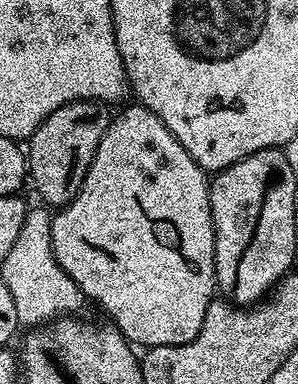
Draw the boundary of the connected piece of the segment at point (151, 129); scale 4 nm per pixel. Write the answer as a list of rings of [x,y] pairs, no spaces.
[[[139,104],[125,105],[120,115],[113,117],[108,123],[106,132],[98,144],[98,152],[94,152],[94,160],[86,172],[86,180],[82,180],[82,188],[78,196],[68,205],[59,207],[52,214],[52,247],[54,256],[60,267],[78,284],[89,303],[97,302],[109,314],[111,325],[115,326],[129,342],[140,348],[150,346],[177,346],[186,344],[198,336],[202,328],[202,320],[206,320],[206,308],[210,308],[212,299],[217,297],[216,261],[214,260],[214,224],[210,212],[209,175],[186,152],[186,148],[172,134],[171,126],[167,126],[150,108]]]

